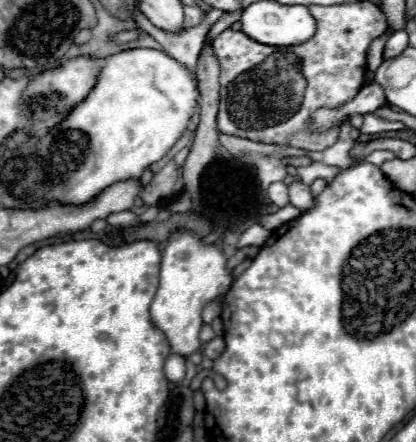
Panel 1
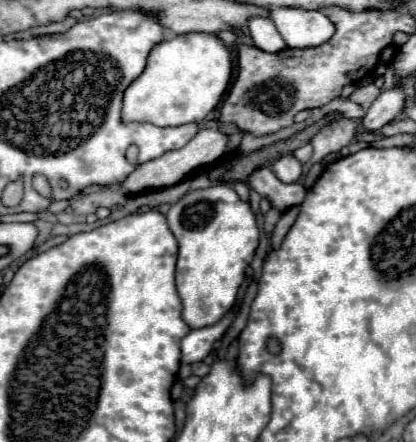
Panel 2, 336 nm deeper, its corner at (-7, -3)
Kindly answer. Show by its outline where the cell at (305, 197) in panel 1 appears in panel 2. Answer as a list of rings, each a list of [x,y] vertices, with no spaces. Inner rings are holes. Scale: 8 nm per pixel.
[[[283,156],[279,160],[275,160],[271,164],[273,172],[277,174],[277,178],[285,184],[293,184],[293,182],[299,182],[301,178],[301,164],[295,160],[295,156]]]

